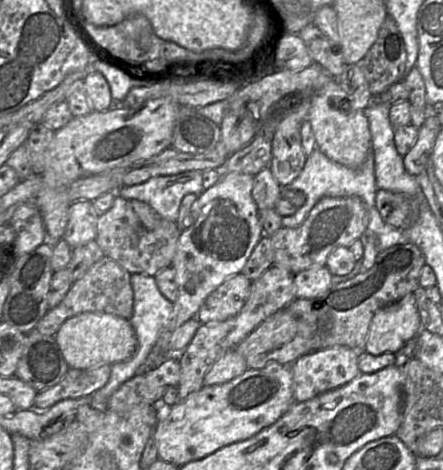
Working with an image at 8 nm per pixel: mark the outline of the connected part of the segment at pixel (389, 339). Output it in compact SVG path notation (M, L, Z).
M413 294L379 309L373 316L365 343L371 355L395 354L417 336L422 323Z

